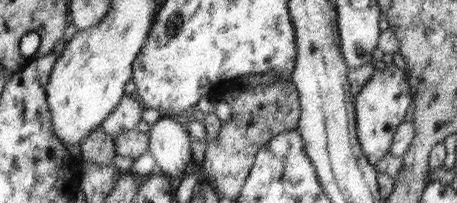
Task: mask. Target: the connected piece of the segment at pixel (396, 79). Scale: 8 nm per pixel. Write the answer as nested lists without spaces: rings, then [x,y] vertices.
[[[393,63],[387,65],[383,71],[375,70],[363,88],[354,93],[354,112],[357,116],[359,143],[362,144],[362,150],[366,152],[367,158],[373,165],[389,153],[395,129],[401,125],[401,121],[405,121],[407,109],[411,101],[414,101],[409,85],[405,73]]]

